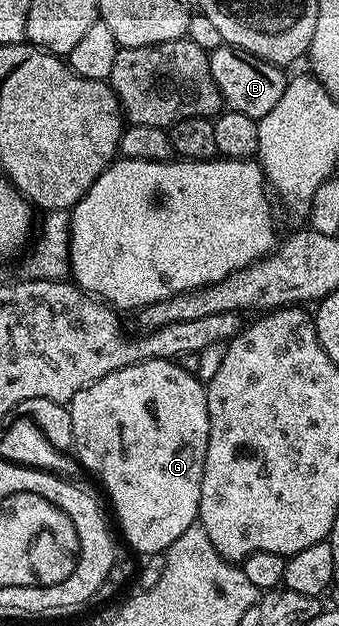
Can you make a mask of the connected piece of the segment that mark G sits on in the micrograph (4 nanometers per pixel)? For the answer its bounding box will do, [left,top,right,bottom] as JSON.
[67,358,209,556]

